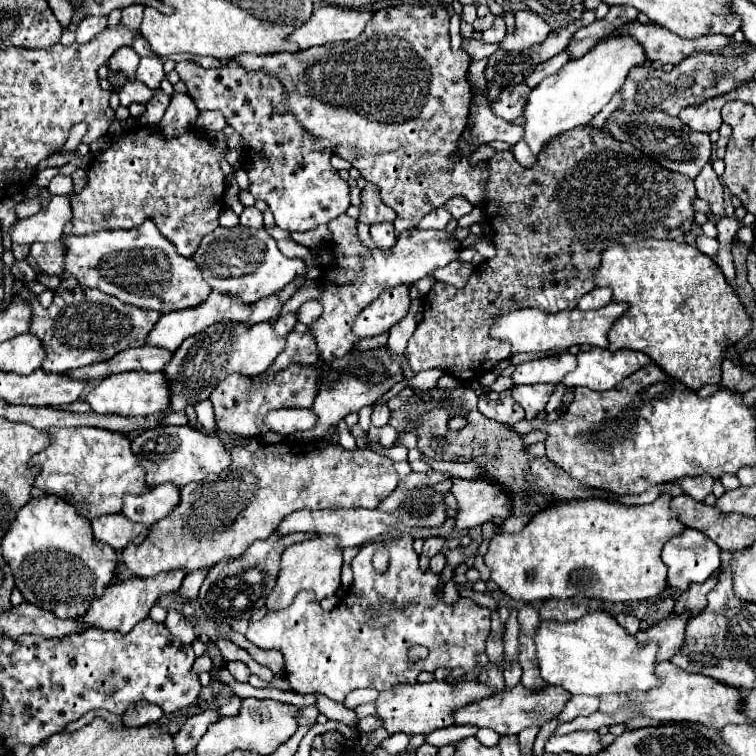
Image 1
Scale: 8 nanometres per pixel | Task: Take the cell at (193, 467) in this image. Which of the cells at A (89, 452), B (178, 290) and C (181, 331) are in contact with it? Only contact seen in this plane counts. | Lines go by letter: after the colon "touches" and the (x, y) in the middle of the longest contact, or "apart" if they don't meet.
A: touches (138, 463)
B: apart
C: apart

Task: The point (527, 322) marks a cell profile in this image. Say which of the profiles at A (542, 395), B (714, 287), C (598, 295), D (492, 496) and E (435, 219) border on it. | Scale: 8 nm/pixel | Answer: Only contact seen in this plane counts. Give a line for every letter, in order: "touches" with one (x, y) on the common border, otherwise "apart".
A: apart
B: touches (616, 320)
C: touches (594, 309)
D: apart
E: apart

